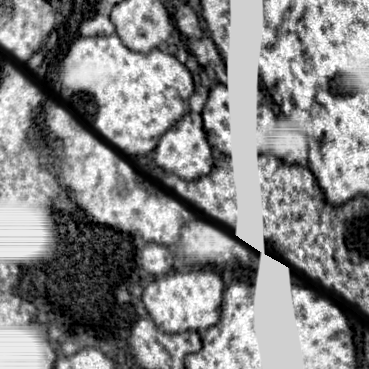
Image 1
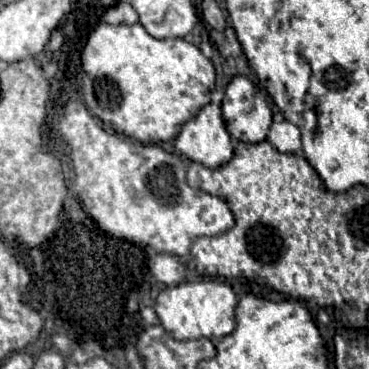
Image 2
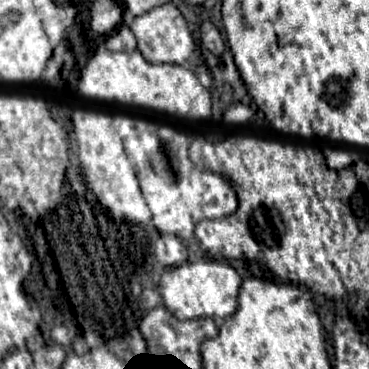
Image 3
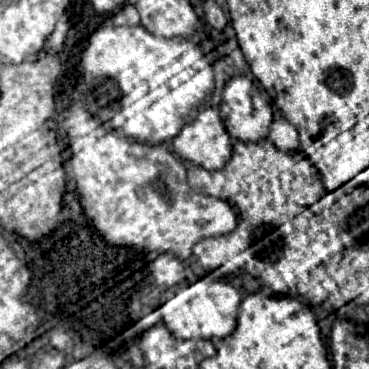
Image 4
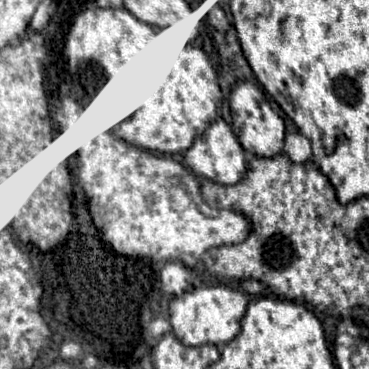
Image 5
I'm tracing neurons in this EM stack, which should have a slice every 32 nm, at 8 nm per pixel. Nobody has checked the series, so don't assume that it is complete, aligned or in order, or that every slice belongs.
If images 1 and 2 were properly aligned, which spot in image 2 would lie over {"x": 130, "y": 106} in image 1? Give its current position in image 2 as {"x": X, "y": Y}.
{"x": 153, "y": 94}

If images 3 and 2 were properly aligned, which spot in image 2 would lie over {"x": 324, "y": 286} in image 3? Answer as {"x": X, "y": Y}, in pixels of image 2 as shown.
{"x": 323, "y": 298}

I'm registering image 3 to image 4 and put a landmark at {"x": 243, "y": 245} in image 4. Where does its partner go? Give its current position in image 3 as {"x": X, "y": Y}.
{"x": 245, "y": 229}

